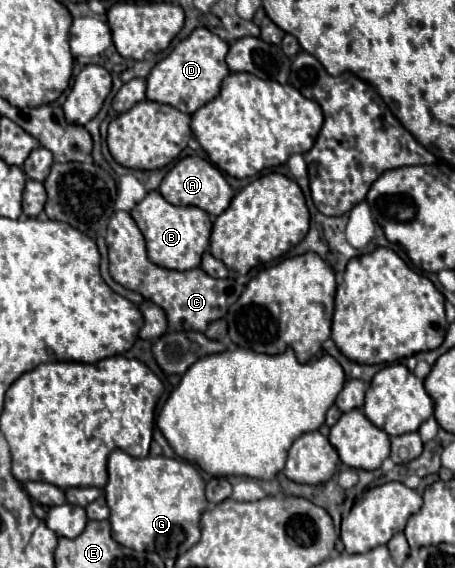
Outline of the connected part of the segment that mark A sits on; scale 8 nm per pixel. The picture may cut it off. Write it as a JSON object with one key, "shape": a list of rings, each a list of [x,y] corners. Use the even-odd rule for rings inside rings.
{"shape":[[[186,156],[180,162],[176,162],[176,166],[164,176],[162,184],[160,184],[160,194],[176,206],[196,206],[206,210],[210,216],[220,216],[232,202],[234,192],[230,188],[230,184],[226,182],[226,178],[222,176],[222,172],[210,164],[204,158],[198,156]]]}

